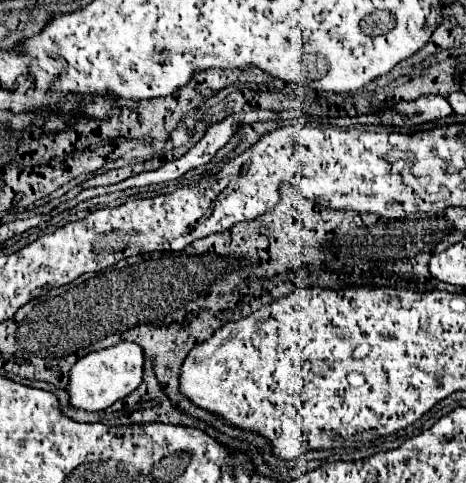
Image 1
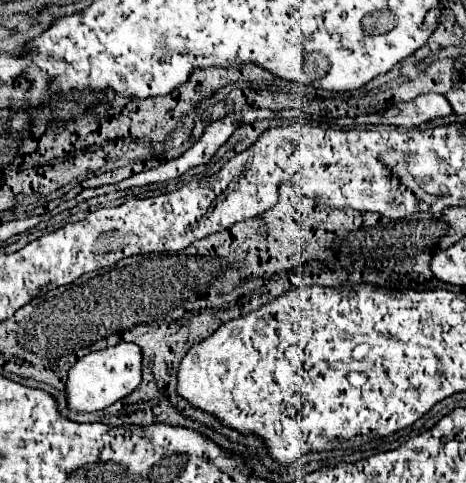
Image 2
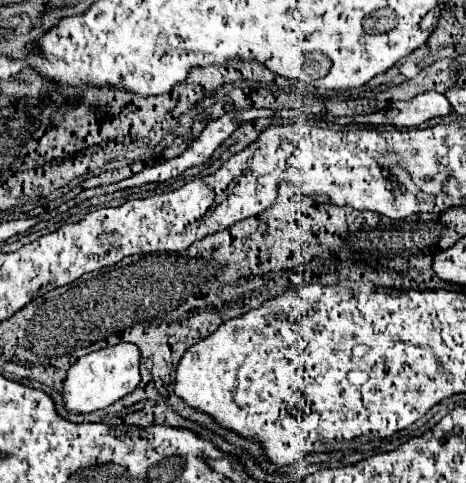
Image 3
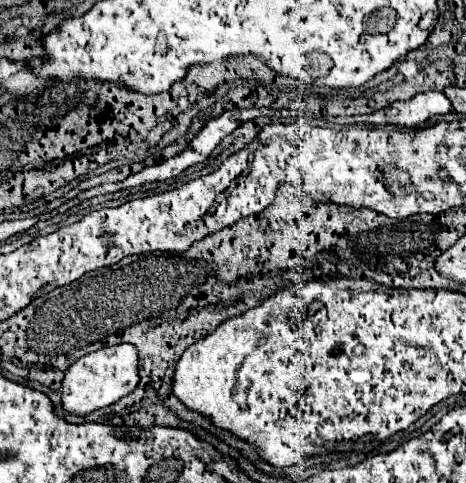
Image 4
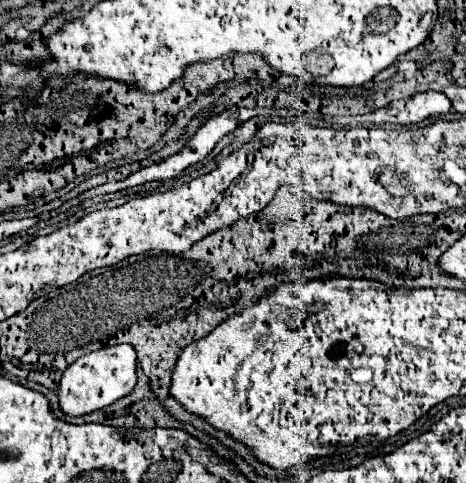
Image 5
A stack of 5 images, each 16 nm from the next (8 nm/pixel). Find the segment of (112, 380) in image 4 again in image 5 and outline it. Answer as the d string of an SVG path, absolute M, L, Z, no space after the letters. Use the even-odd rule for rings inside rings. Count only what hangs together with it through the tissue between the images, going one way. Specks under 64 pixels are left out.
M119 344L116 346L104 346L92 354L86 354L78 358L74 364L70 364L60 380L60 408L68 416L84 416L94 410L106 408L126 396L134 390L138 382L136 374L138 356L136 348L130 344Z

